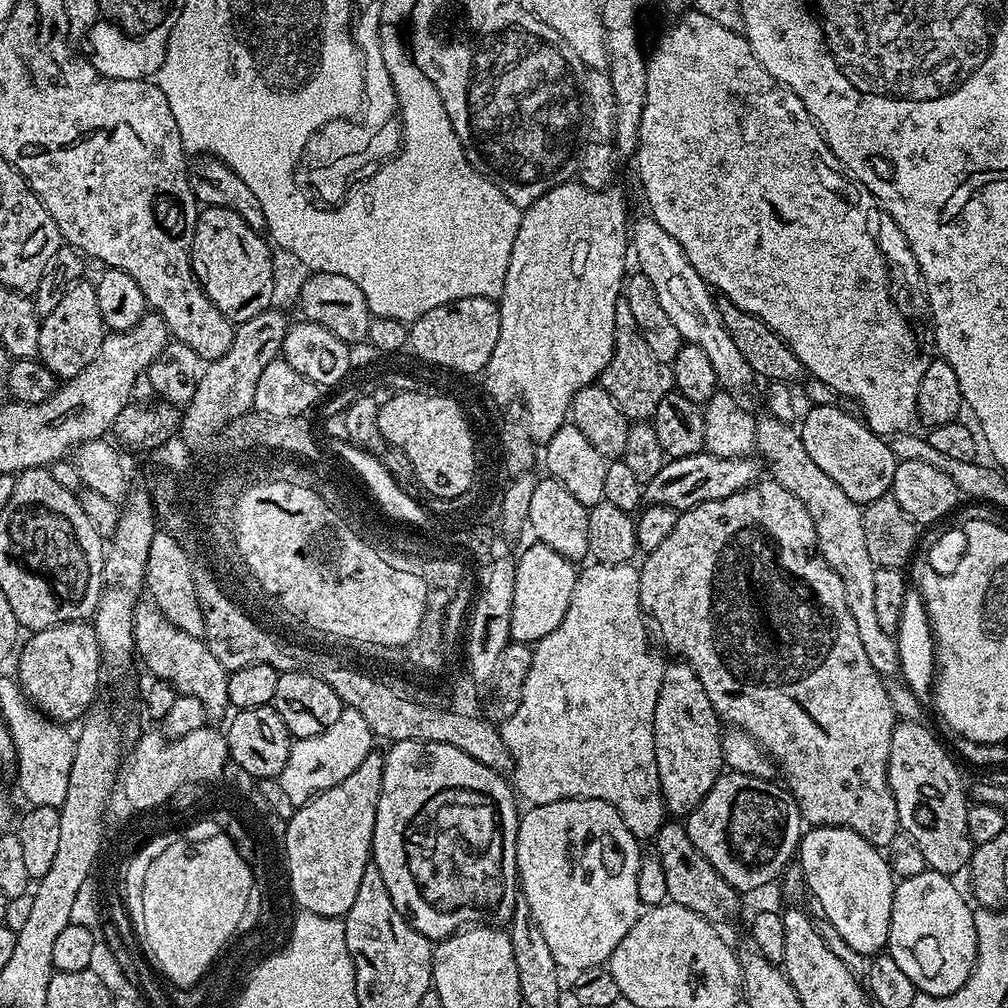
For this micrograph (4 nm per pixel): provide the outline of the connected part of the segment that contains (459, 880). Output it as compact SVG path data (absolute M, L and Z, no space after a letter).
M398 740L384 756L382 790L372 835L372 858L394 906L433 942L445 940L473 922L504 926L512 918L518 893L517 797L503 775L462 754L454 746L421 740Z

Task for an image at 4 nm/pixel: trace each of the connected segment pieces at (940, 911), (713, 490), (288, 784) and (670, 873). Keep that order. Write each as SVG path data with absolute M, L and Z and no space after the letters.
M926 871L922 874L914 874L914 878L906 878L900 880L895 885L892 893L892 913L890 914L890 930L888 931L888 942L886 951L894 958L894 962L898 962L906 975L910 977L910 982L914 982L917 993L925 996L945 996L946 994L954 994L954 990L958 990L966 982L966 978L970 978L973 966L976 965L976 951L978 950L978 938L976 937L976 927L974 926L974 908L964 901L964 896L958 889L952 885L953 877L943 872Z
M706 451L677 456L665 462L658 474L644 485L644 500L648 504L661 504L677 510L693 508L702 502L728 498L738 490L749 488L761 479L760 468L762 472L761 461L752 456L718 458Z
M344 708L338 714L338 722L334 722L334 726L322 730L322 734L314 734L293 743L290 758L286 758L286 766L278 777L285 798L292 806L299 806L330 790L330 786L338 786L342 778L350 778L350 774L362 766L362 758L373 751L372 743L374 737L370 726L366 726L366 718L362 718L358 710Z
M683 823L663 824L654 838L654 851L660 857L662 870L666 870L666 890L671 903L686 906L686 910L694 910L694 914L717 926L723 925L723 920L735 918L742 900L741 893L732 888L730 882L726 882L726 878L722 878L722 874L710 866L710 862L706 862L694 842L690 842L687 827Z

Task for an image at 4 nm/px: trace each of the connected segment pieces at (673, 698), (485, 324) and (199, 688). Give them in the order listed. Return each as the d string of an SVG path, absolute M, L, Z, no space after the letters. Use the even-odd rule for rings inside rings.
M665 663L658 702L654 706L654 754L664 807L676 815L673 817L684 818L693 812L725 771L721 735L722 721L714 706L710 706L710 698L706 698L706 689L698 682L698 674L694 674L689 664Z
M471 296L458 298L449 304L434 306L417 320L411 321L408 333L408 344L412 352L425 365L433 365L437 369L449 368L452 372L465 372L472 376L483 373L484 367L490 362L490 354L494 354L494 342L498 342L500 329L500 305L495 300L488 300L485 296Z
M141 602L134 610L135 655L153 673L157 680L164 680L177 694L198 698L202 702L205 717L220 716L229 711L228 673L222 662L210 654L208 645L196 637L172 625L162 610L153 602Z

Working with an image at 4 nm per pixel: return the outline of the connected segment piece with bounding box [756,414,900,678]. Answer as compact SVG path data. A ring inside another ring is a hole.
M764 414L756 421L756 452L762 457L763 463L770 471L771 479L775 480L790 494L794 494L806 506L810 518L814 522L816 538L824 560L842 578L842 586L846 586L846 606L850 606L850 614L854 614L854 623L858 626L858 638L866 650L866 658L870 658L870 666L878 675L885 678L894 677L899 673L899 654L895 636L888 636L882 630L874 610L874 570L876 565L866 551L866 534L862 534L862 518L864 513L861 505L846 498L834 482L818 466L814 466L814 458L806 454L806 446L802 446L799 431L791 423L776 420Z

